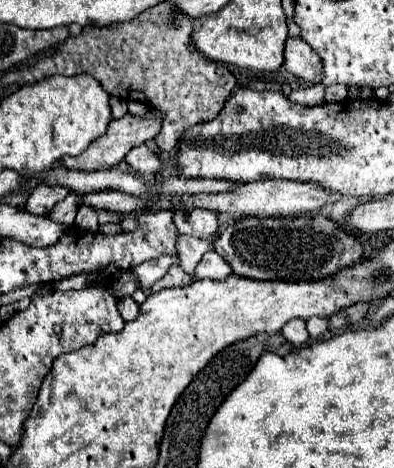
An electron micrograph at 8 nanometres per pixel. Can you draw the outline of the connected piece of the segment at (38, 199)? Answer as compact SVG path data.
M40 183L26 201L26 211L34 215L48 215L52 207L68 195L68 189L58 185L44 185Z

